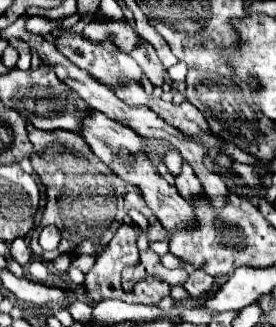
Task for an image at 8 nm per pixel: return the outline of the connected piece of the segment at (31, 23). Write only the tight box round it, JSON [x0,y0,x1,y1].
[26,16,60,35]

